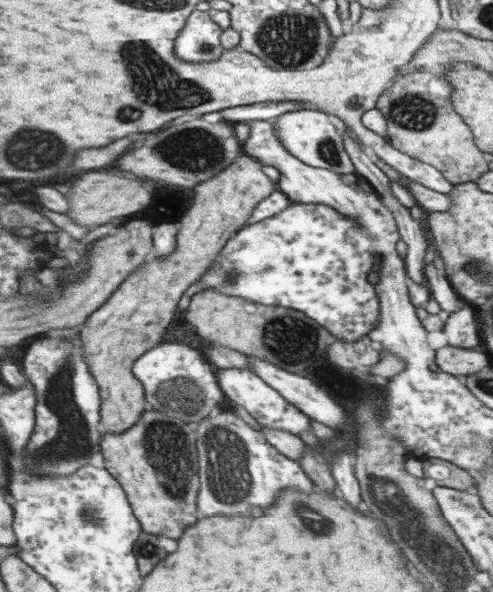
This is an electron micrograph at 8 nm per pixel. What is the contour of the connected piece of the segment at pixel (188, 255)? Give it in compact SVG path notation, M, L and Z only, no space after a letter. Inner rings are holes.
M241 153L224 171L193 187L193 199L185 216L180 218L175 250L133 270L112 298L83 324L81 340L104 401L101 428L105 428L105 434L125 432L140 418L143 390L131 372L133 361L161 342L161 334L167 330L185 290L208 272L225 243L247 224L247 216L257 203L272 194L275 184L261 172L261 167L262 163L255 157Z

